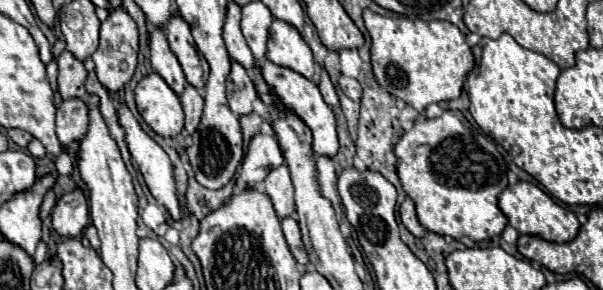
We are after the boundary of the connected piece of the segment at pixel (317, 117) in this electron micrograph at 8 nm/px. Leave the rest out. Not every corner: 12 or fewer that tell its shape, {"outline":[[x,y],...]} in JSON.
{"outline":[[260,64],[278,106],[312,130],[312,150],[336,156],[332,108],[318,86],[290,68]]}

